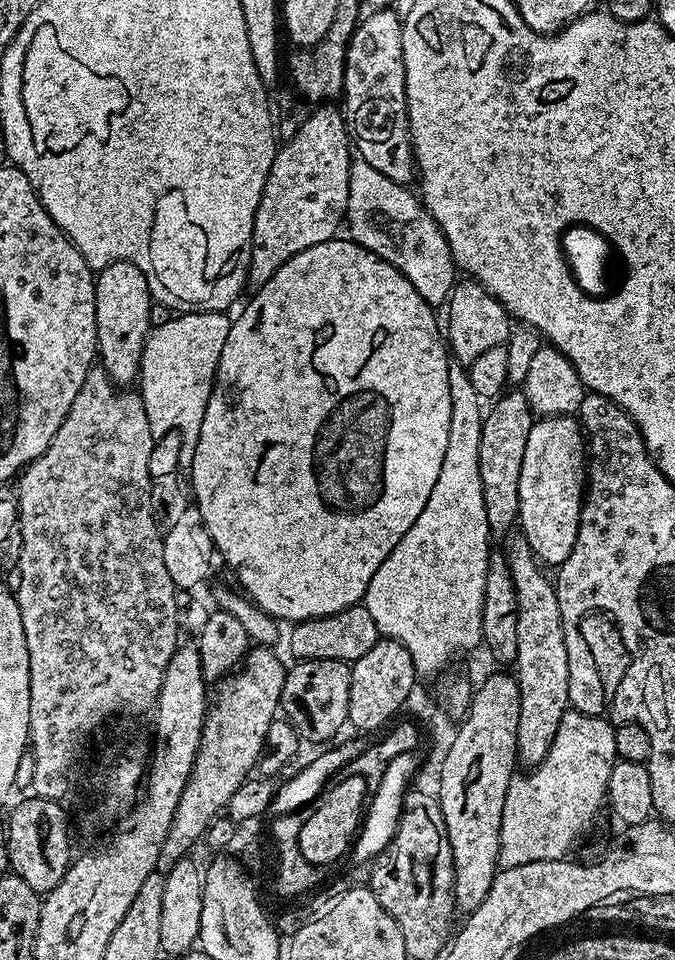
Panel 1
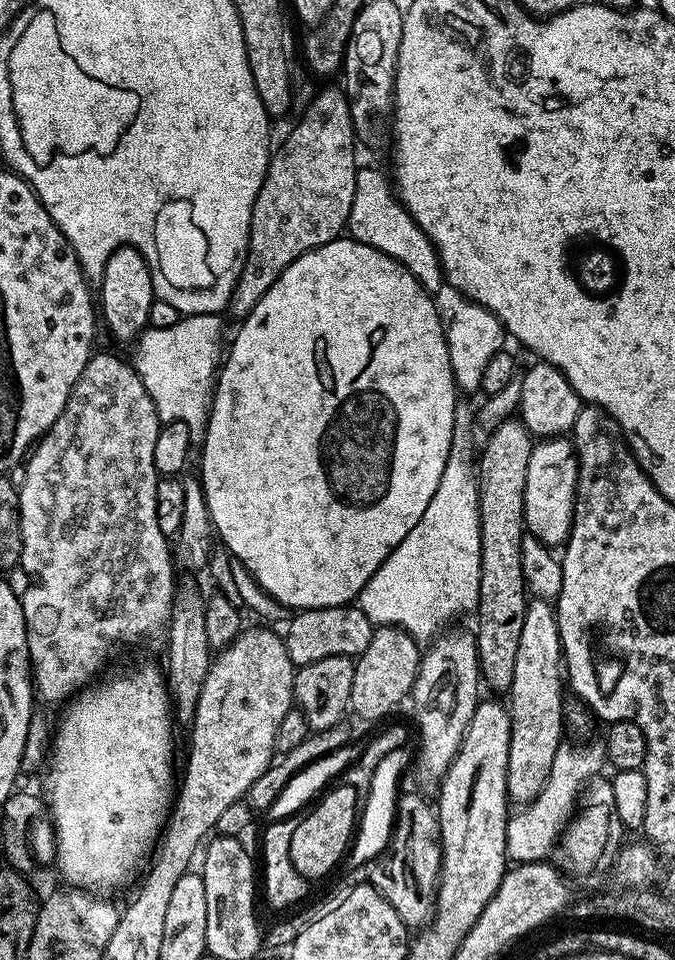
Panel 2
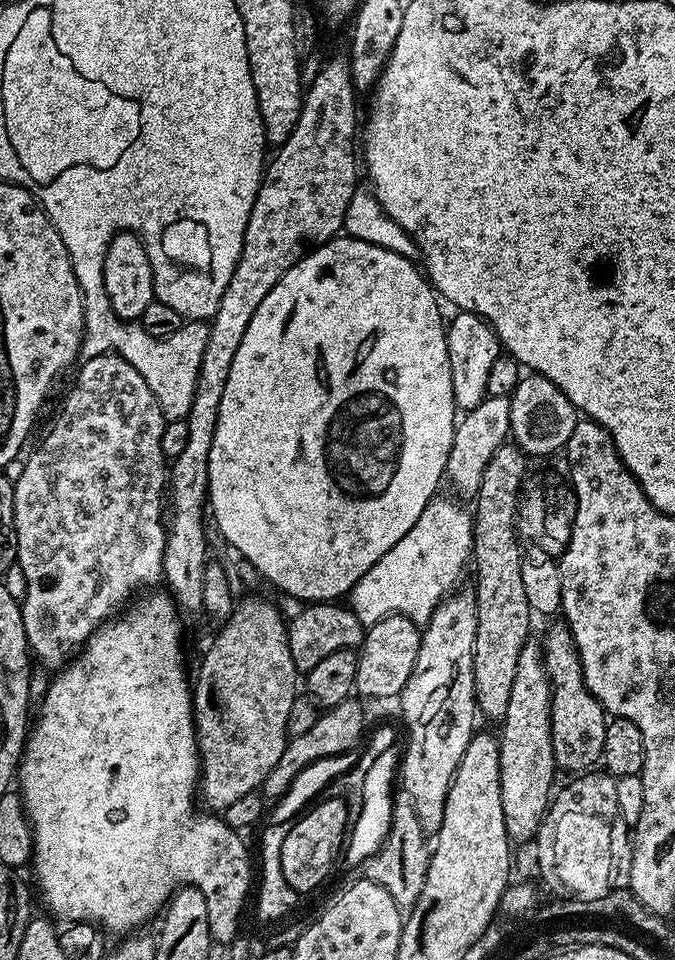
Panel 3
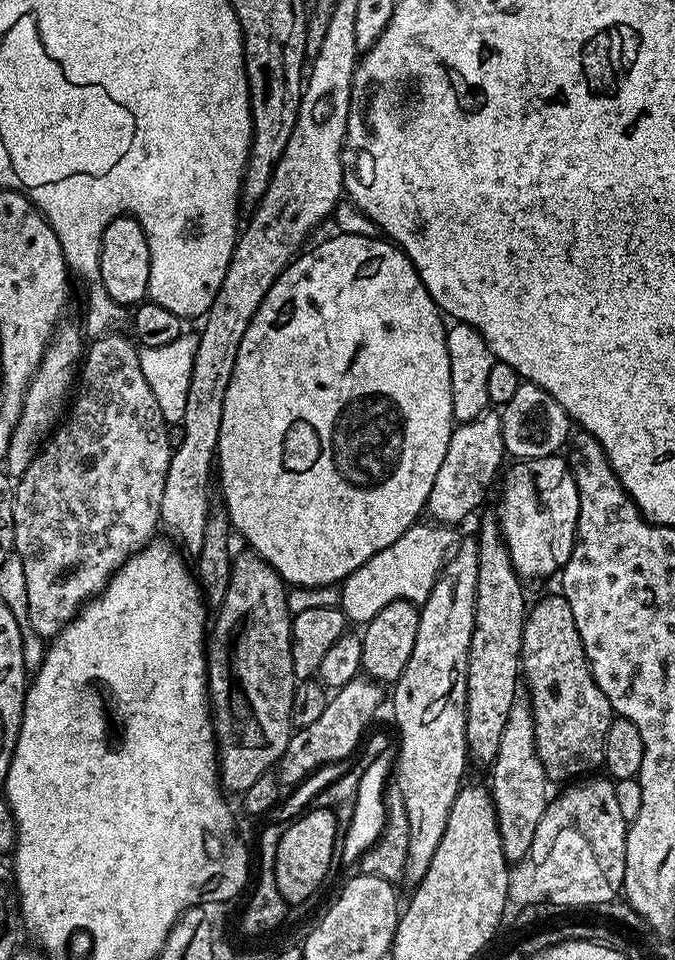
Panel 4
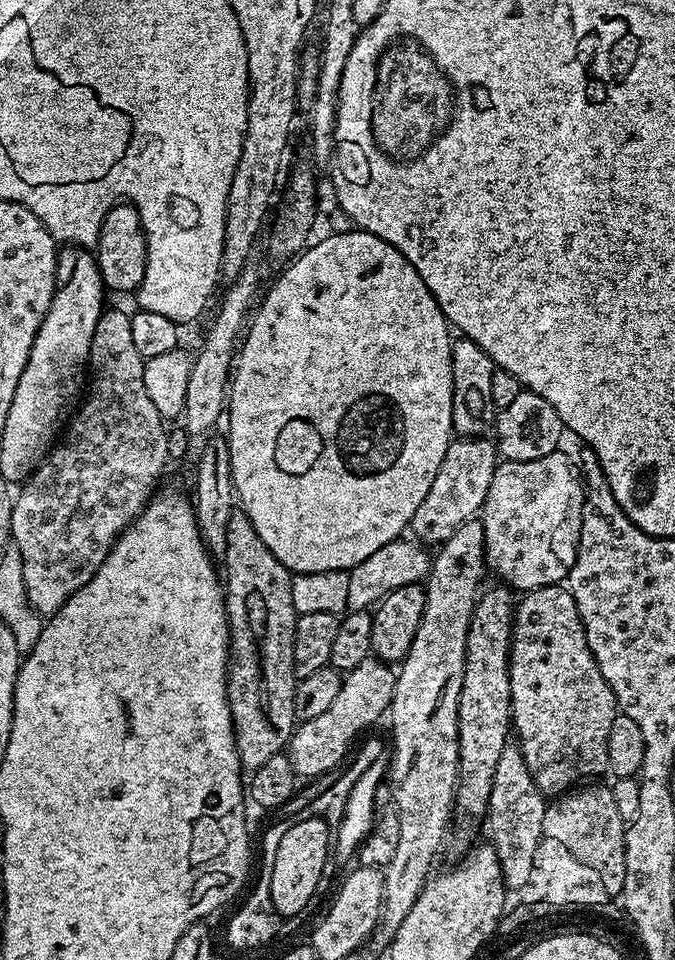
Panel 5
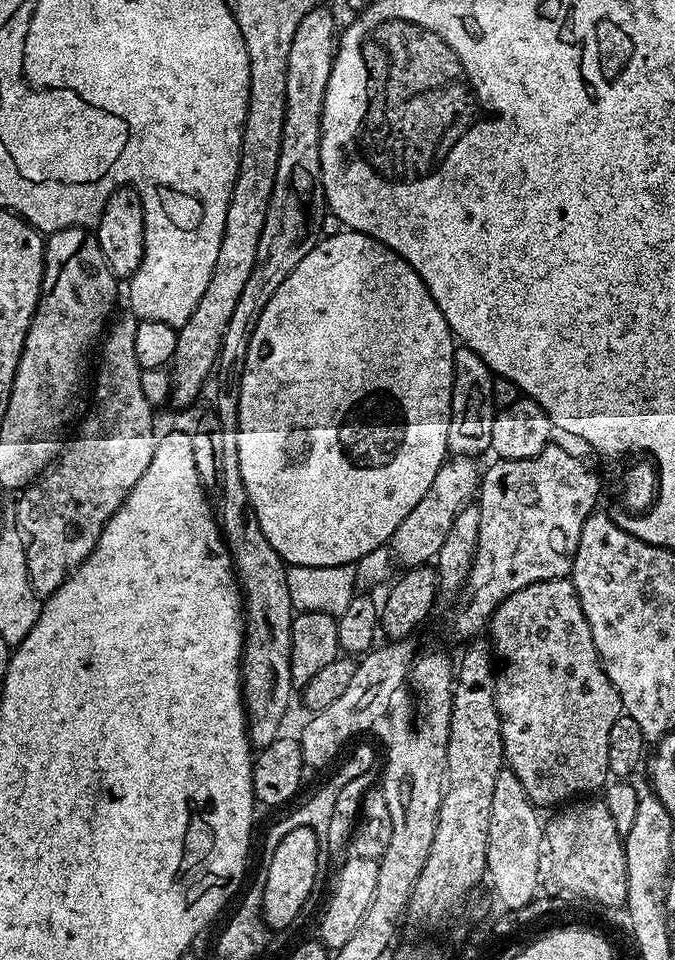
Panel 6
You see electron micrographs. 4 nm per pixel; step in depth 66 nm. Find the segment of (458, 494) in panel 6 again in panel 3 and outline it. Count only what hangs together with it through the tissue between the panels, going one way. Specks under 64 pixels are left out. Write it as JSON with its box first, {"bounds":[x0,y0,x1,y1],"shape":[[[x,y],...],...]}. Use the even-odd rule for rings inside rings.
{"bounds":[445,396,510,499],"shape":[[[489,396],[457,421],[450,454],[447,456],[445,475],[462,496],[461,499],[475,499],[487,463],[494,456],[494,451],[498,450],[498,446],[504,444],[509,437],[509,402],[510,398],[506,396]]]}

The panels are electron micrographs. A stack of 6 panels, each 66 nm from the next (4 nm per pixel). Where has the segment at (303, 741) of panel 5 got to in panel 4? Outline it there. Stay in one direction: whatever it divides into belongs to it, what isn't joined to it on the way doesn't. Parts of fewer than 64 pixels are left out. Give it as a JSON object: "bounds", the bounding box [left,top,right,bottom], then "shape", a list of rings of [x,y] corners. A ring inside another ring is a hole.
{"bounds":[279,678,385,786],"shape":[[[357,678],[346,682],[346,686],[335,689],[331,693],[326,710],[322,710],[322,715],[311,726],[293,731],[286,750],[280,755],[279,783],[284,786],[287,784],[297,786],[317,768],[347,761],[350,757],[348,755],[352,751],[355,753],[361,747],[362,741],[369,731],[368,723],[375,718],[376,711],[379,710],[383,700],[385,703],[385,689],[371,678]]]}

